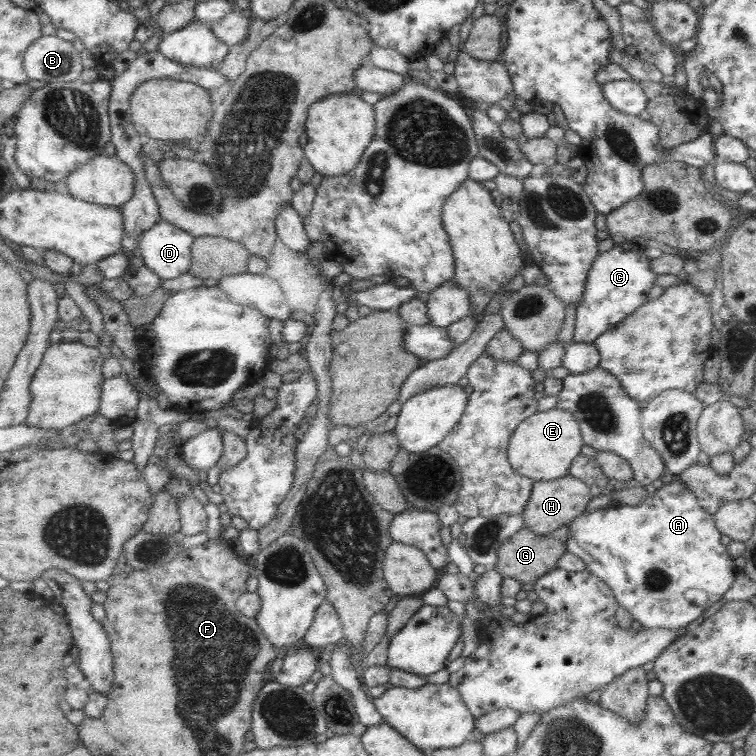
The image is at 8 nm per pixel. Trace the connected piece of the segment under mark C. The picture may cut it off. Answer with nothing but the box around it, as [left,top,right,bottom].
[574,242,657,343]

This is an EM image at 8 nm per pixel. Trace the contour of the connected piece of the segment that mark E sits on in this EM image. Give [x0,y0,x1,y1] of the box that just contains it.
[508,407,585,481]

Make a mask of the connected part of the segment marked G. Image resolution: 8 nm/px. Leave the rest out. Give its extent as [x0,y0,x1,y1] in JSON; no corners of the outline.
[495,526,570,584]

